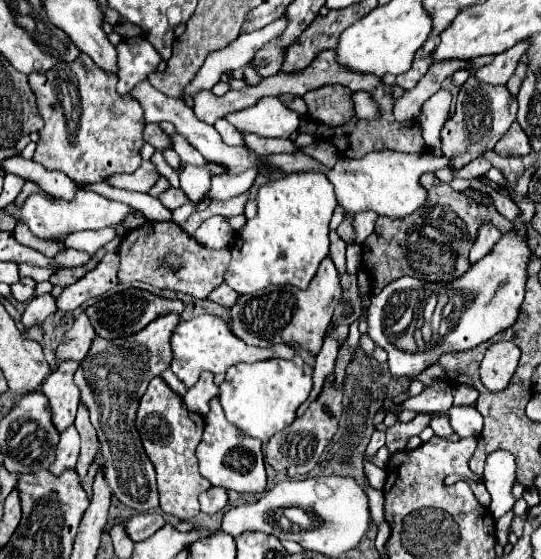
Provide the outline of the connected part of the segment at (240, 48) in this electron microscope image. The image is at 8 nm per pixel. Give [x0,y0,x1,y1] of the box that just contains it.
[184,18,286,96]

